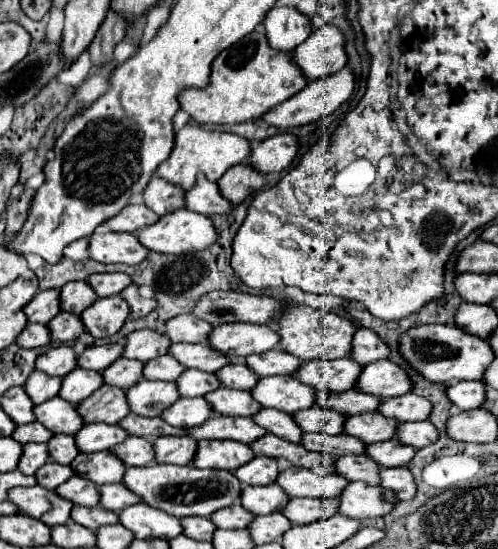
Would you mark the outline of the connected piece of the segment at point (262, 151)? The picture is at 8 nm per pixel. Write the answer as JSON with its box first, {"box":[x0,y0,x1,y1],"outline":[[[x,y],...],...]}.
{"box":[245,134,299,174],"outline":[[[291,134],[271,136],[271,138],[265,138],[261,142],[253,140],[251,154],[247,156],[245,164],[249,164],[251,168],[255,168],[261,174],[281,172],[293,162],[297,148],[299,148],[299,142]]]}

